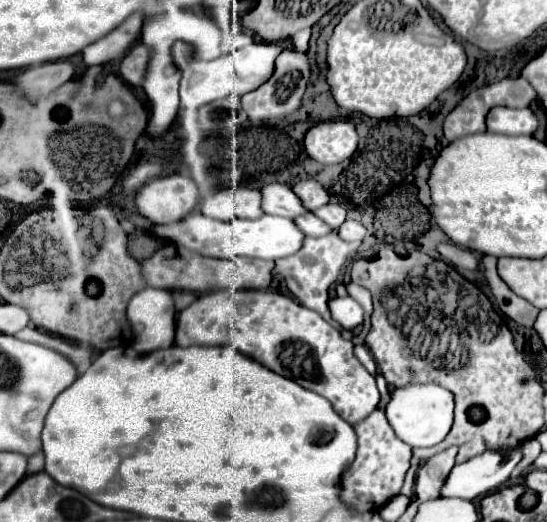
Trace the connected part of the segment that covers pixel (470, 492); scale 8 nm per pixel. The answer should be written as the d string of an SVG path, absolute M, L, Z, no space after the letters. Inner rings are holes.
M501 447L501 453L493 449L485 451L461 465L455 465L441 489L441 495L461 499L475 499L477 495L485 495L503 485L519 461L521 447Z

